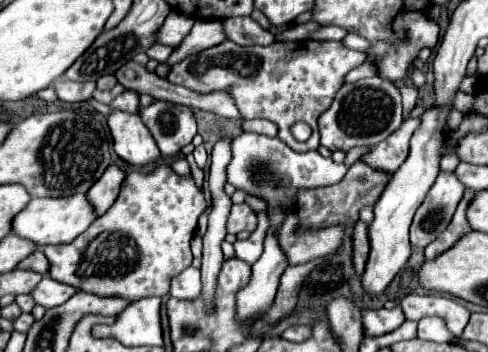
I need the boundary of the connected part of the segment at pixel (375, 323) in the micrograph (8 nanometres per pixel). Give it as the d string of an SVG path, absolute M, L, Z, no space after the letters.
M394 306L392 310L380 308L380 310L364 310L364 334L368 336L380 336L396 330L406 318L400 306Z

